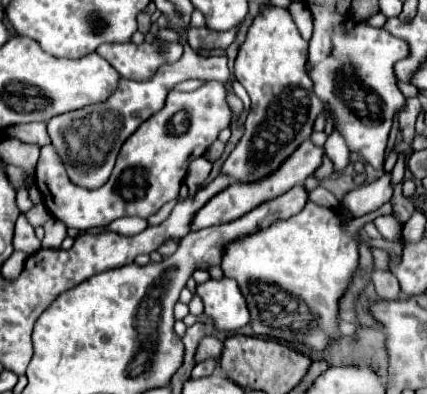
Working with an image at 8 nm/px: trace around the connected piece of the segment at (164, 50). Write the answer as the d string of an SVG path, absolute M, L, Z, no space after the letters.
M153 40L151 44L143 42L139 46L131 42L105 43L97 48L97 54L103 56L123 78L145 80L151 78L155 70L163 66L163 62L177 62L183 54L183 48L179 44L159 40Z

